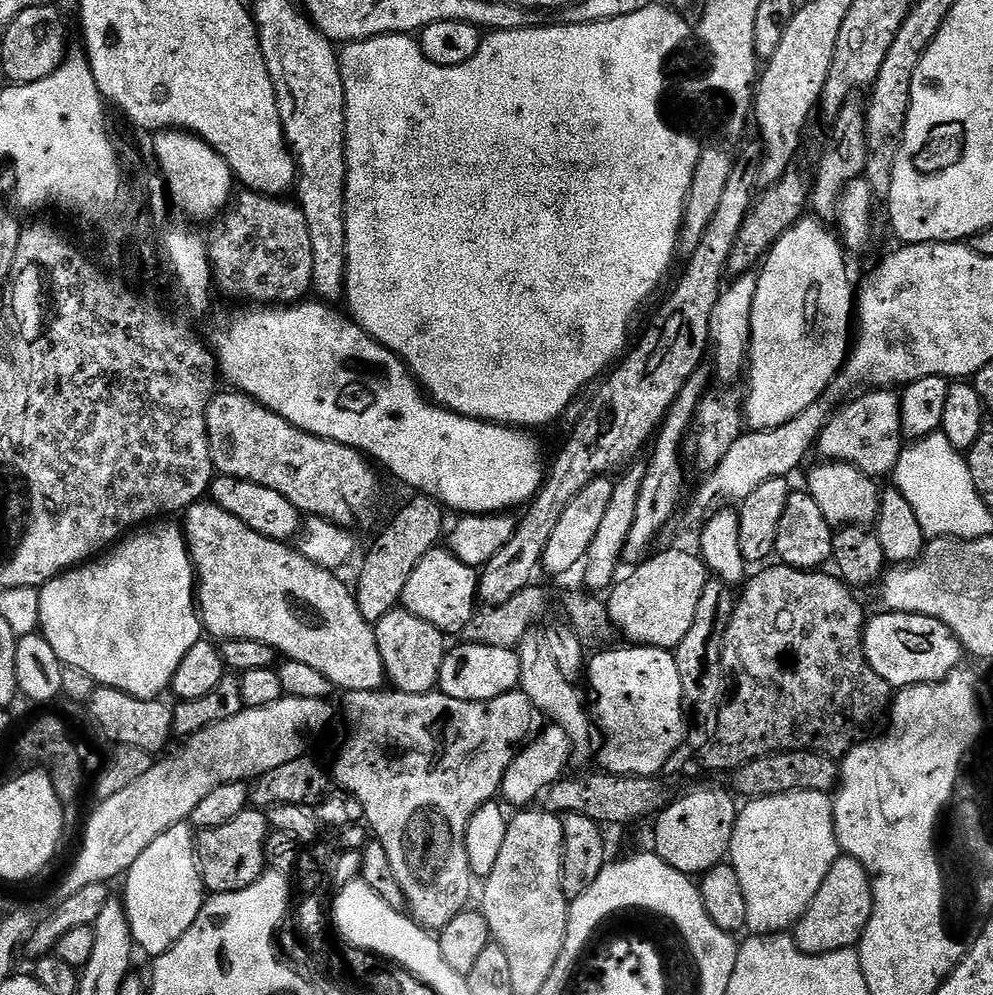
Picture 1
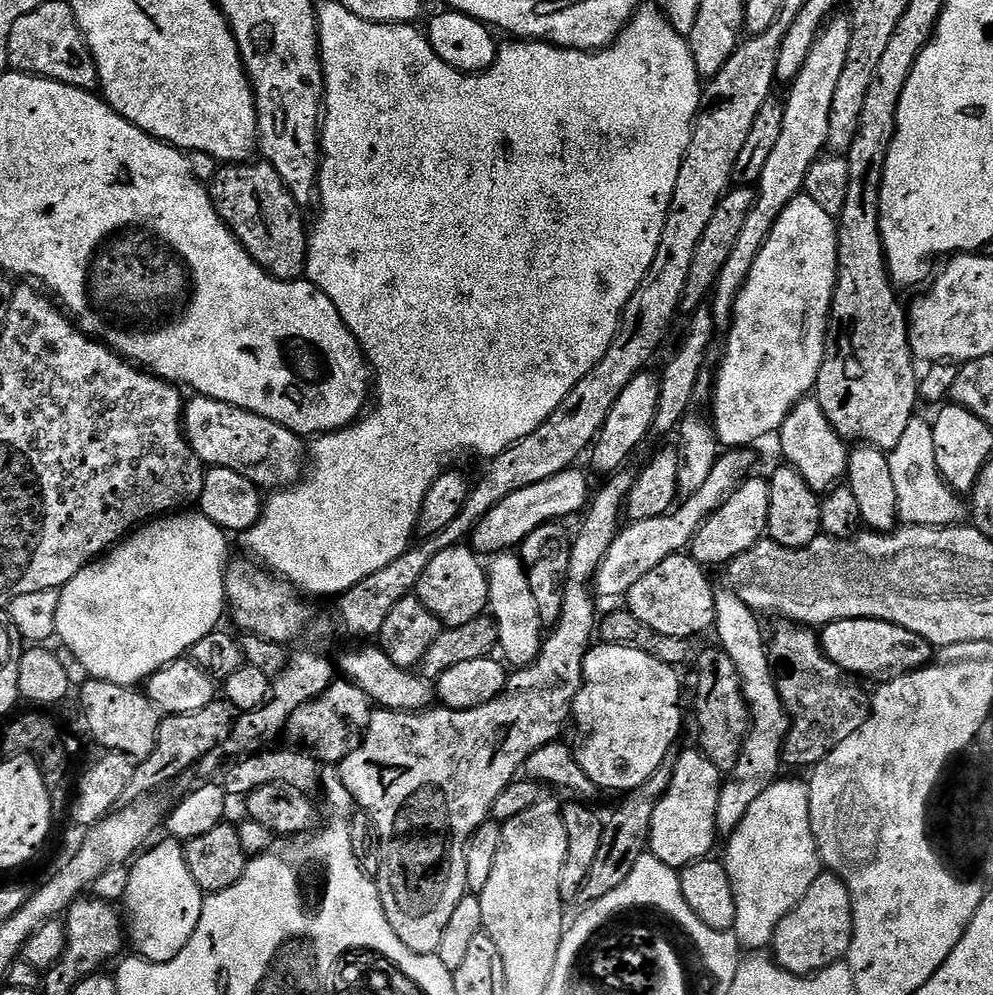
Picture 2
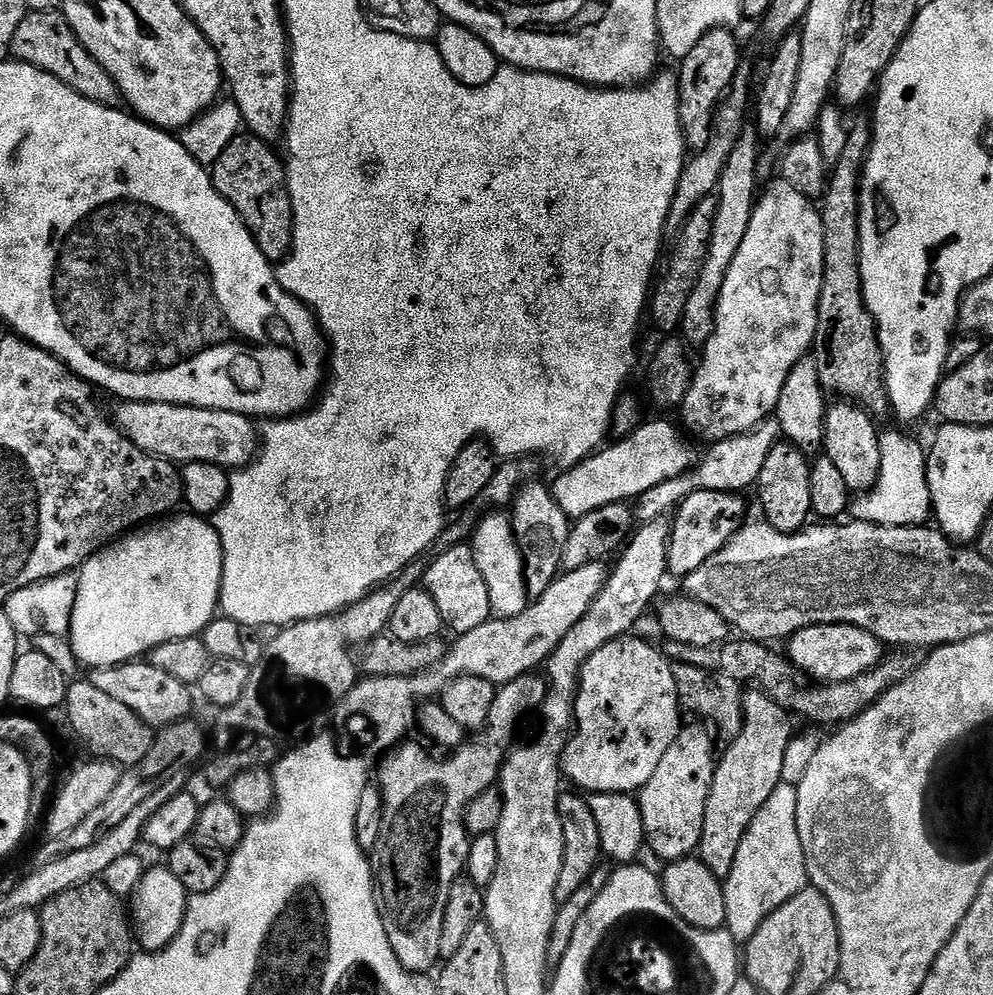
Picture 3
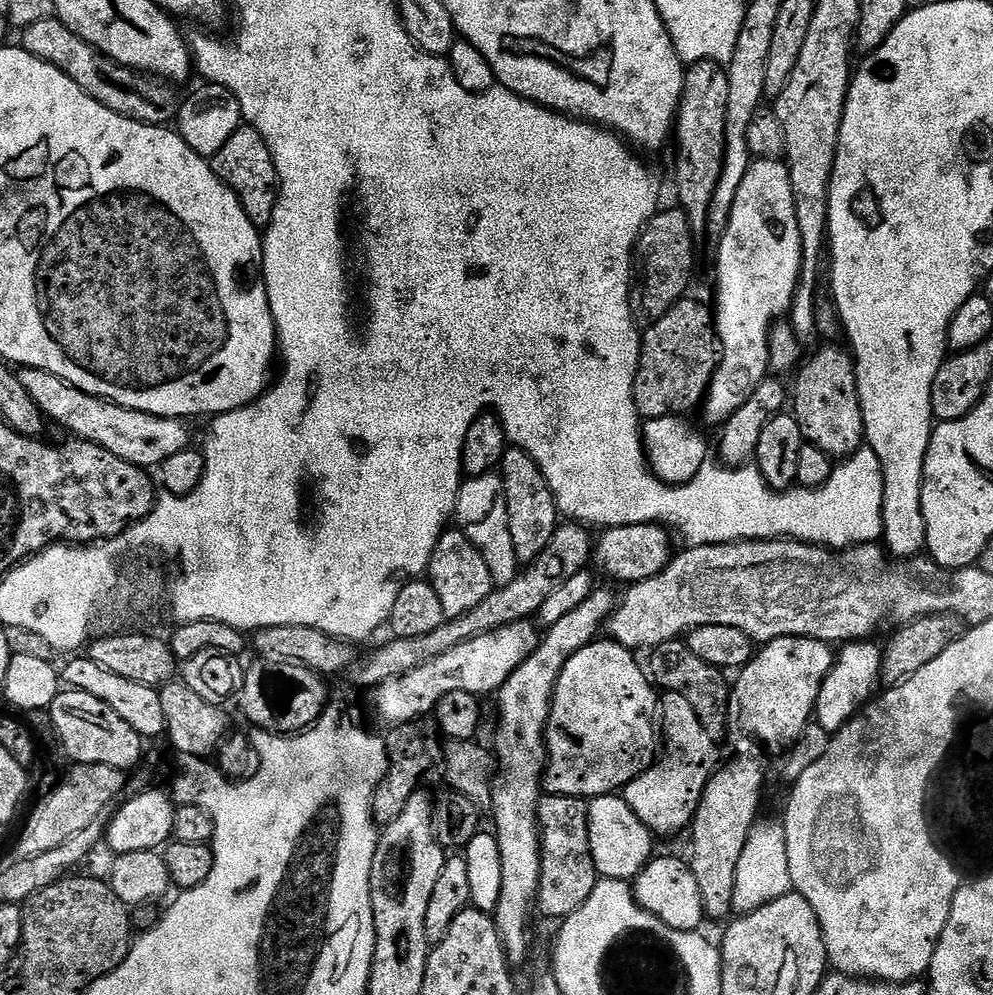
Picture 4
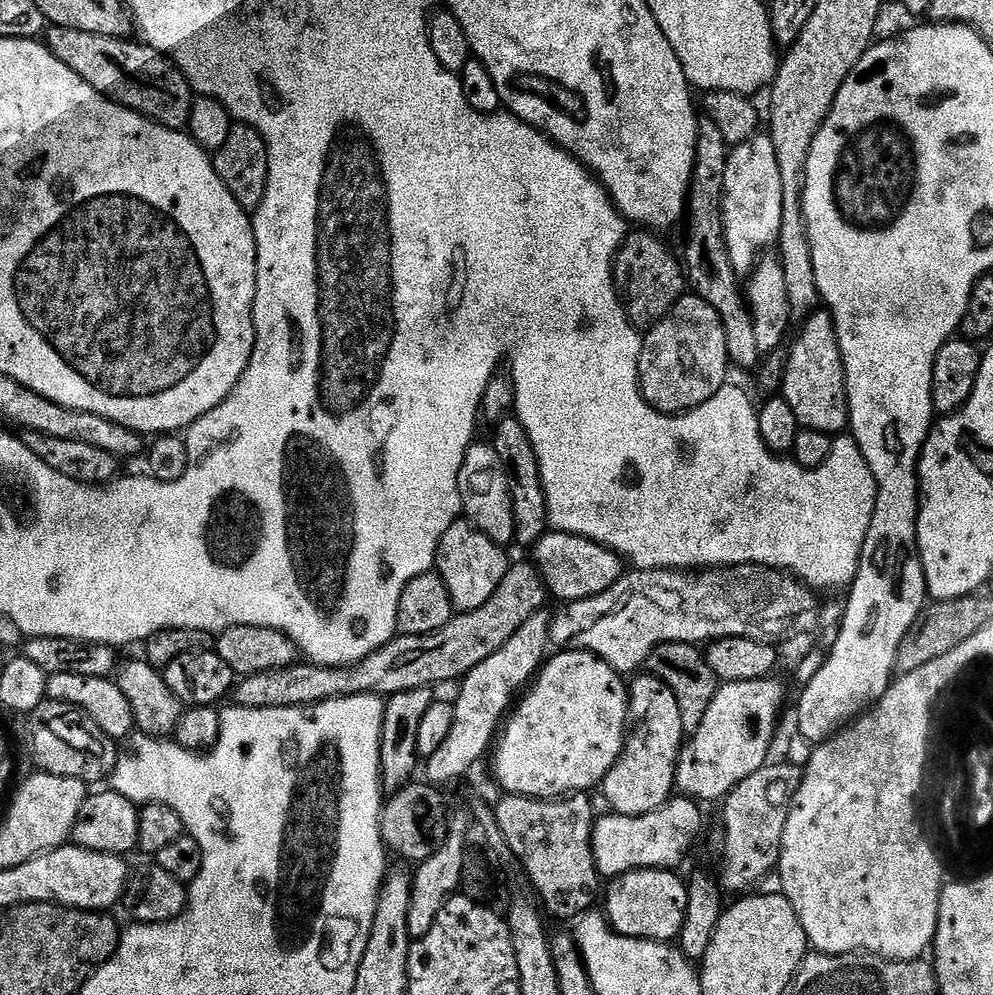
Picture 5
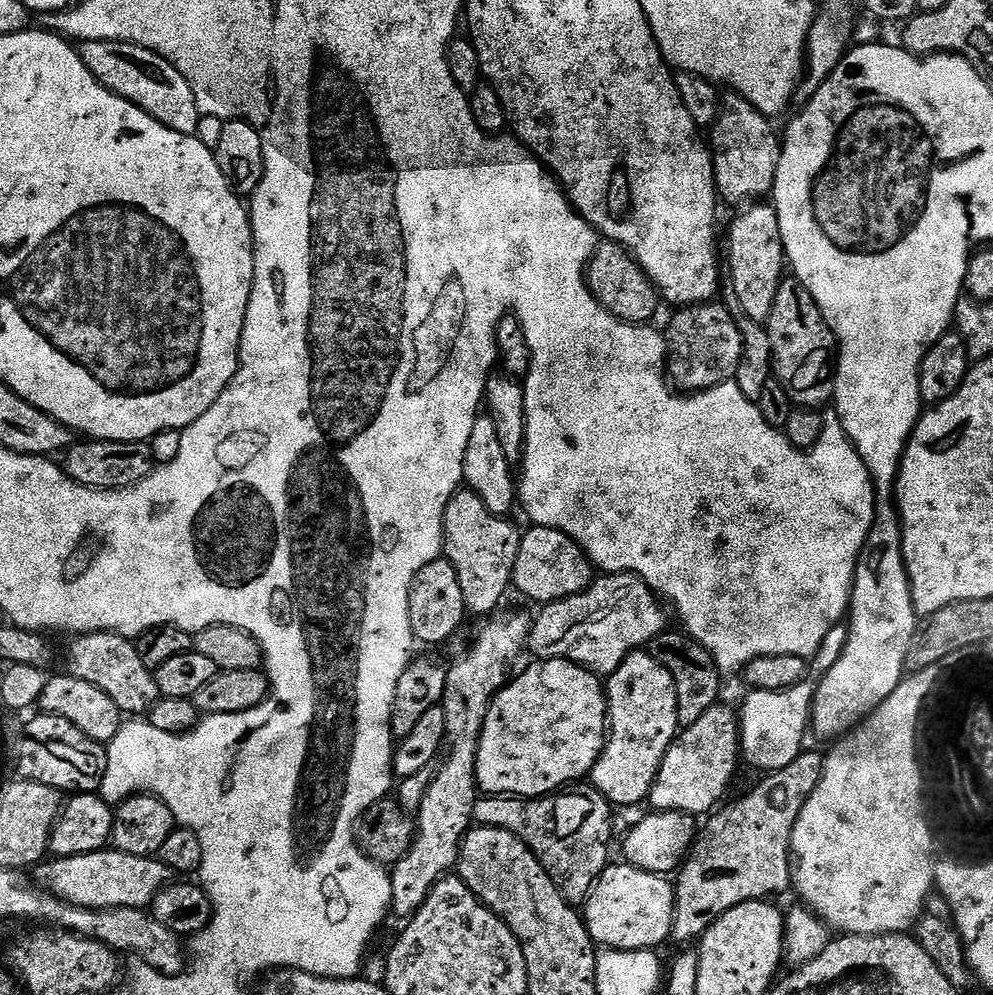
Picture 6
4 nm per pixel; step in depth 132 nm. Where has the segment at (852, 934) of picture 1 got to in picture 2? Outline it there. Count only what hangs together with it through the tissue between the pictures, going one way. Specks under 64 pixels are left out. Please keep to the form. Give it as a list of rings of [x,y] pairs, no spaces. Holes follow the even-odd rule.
[[[824,870],[814,878],[810,890],[806,890],[806,898],[802,898],[802,902],[798,902],[796,909],[790,914],[786,914],[786,918],[782,918],[782,922],[772,935],[770,952],[776,963],[786,971],[795,976],[812,976],[815,972],[821,972],[823,968],[841,963],[847,957],[853,930],[854,914],[852,913],[850,890],[844,885],[844,879],[841,876]]]

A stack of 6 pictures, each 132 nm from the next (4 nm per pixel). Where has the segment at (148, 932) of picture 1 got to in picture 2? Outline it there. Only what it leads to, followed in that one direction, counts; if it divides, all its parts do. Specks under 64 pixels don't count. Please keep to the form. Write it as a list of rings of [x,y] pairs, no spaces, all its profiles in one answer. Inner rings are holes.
[[[164,838],[161,844],[155,844],[153,843],[131,865],[130,882],[126,885],[126,894],[122,901],[122,916],[126,921],[127,939],[136,947],[135,955],[141,960],[161,964],[170,962],[170,958],[178,958],[178,954],[182,954],[186,942],[190,942],[190,934],[194,934],[194,930],[198,926],[198,918],[202,918],[202,906],[206,893],[200,889],[198,882],[194,882],[194,874],[190,874],[190,870],[186,866],[184,844],[181,841]]]

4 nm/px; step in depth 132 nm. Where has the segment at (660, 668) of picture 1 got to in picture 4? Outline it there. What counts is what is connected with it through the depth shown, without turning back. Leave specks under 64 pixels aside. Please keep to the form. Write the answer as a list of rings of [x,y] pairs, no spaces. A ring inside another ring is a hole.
[[[600,638],[578,650],[578,654],[566,662],[556,683],[550,735],[546,740],[548,754],[542,784],[551,795],[597,798],[619,793],[657,759],[658,692],[649,673],[640,669],[636,656],[633,649],[623,648],[613,639]]]

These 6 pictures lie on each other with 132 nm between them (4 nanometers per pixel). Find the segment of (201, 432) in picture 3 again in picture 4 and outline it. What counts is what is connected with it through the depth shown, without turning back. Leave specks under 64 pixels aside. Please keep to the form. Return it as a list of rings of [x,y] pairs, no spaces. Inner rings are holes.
[[[20,368],[18,375],[22,386],[26,388],[26,394],[34,398],[34,402],[49,421],[54,420],[73,437],[102,446],[102,450],[110,450],[110,454],[118,454],[118,458],[134,466],[145,470],[159,469],[166,458],[171,458],[189,447],[188,428],[184,425],[187,423],[183,419],[123,408],[113,400],[103,400],[86,394],[70,386],[62,378],[37,368]]]

